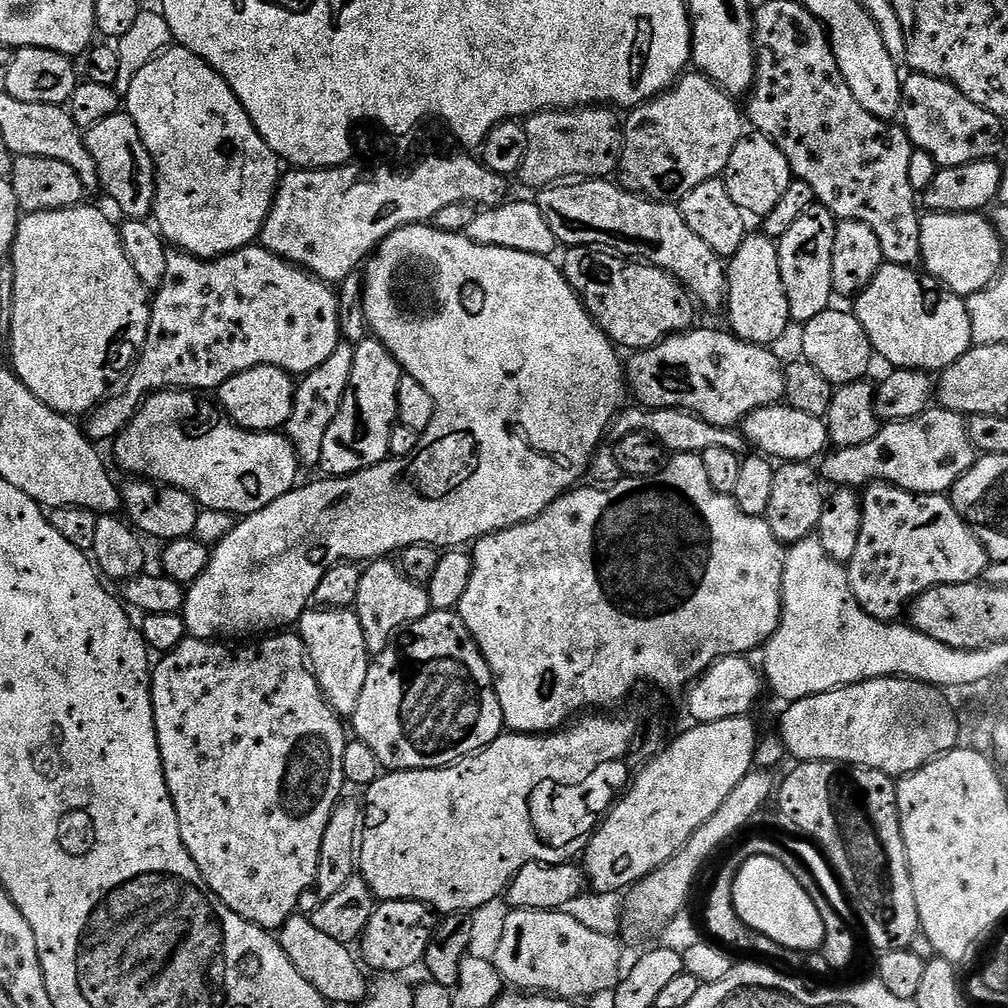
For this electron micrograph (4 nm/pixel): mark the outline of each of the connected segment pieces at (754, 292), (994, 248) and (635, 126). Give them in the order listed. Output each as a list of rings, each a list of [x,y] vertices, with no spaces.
[[[763,231],[745,235],[742,246],[727,261],[726,271],[728,273],[728,324],[733,336],[737,340],[744,340],[748,344],[763,344],[765,346],[775,345],[775,340],[780,340],[788,332],[788,324],[792,320],[790,314],[790,302],[786,302],[786,286],[782,286],[782,270],[778,270],[777,241],[765,236]]]
[[[934,212],[925,215],[920,222],[920,233],[923,271],[941,286],[959,296],[967,298],[989,288],[992,281],[999,276],[1000,267],[1006,263],[1006,248],[1000,243],[1000,235],[994,230],[991,219],[979,212]]]
[[[685,74],[667,92],[631,109],[622,124],[624,149],[619,183],[629,192],[671,204],[684,200],[702,182],[723,177],[734,146],[746,134],[742,108],[736,104],[707,76]]]

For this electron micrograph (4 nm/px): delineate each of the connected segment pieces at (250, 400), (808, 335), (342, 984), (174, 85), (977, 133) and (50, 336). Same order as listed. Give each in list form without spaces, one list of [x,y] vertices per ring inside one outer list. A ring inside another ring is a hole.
[[[254,366],[250,370],[234,374],[220,385],[218,404],[237,428],[242,428],[245,432],[274,432],[287,425],[295,393],[296,384],[289,373],[274,366]]]
[[[836,306],[818,314],[818,318],[803,325],[804,352],[803,359],[809,360],[834,386],[849,384],[855,380],[863,380],[869,374],[868,367],[874,361],[872,343],[866,330],[858,322],[858,318],[851,312],[839,312]]]
[[[307,915],[291,916],[279,928],[278,939],[286,958],[294,962],[294,970],[298,970],[298,974],[302,974],[302,978],[306,978],[306,982],[310,982],[314,990],[318,990],[318,994],[322,994],[325,1000],[333,1005],[356,1006],[368,997],[370,983],[368,984],[367,978],[364,977],[365,969],[357,953],[349,945],[337,942],[335,938],[329,938],[327,934],[322,934],[322,930],[318,930]]]
[[[173,46],[161,56],[155,56],[149,64],[142,66],[142,70],[138,70],[138,74],[134,74],[134,82],[130,82],[130,90],[126,93],[126,111],[134,122],[134,126],[138,126],[138,134],[142,134],[142,142],[150,154],[152,165],[156,168],[156,201],[152,211],[155,227],[165,241],[173,249],[187,252],[189,256],[194,256],[197,260],[219,260],[222,256],[230,256],[234,252],[240,252],[244,248],[255,245],[260,239],[260,231],[272,209],[276,189],[280,187],[282,161],[274,154],[274,150],[270,150],[270,146],[266,146],[254,122],[250,122],[242,102],[238,102],[234,90],[230,90],[230,86],[224,79],[190,50]]]
[[[908,74],[900,86],[900,115],[902,127],[912,139],[913,149],[930,154],[940,168],[957,168],[976,160],[995,157],[1000,148],[1000,120],[978,102],[970,102],[946,80],[933,76]]]
[[[77,206],[54,212],[27,213],[18,226],[18,234],[10,257],[10,262],[14,266],[14,298],[12,299],[12,330],[10,333],[12,360],[10,359],[10,367],[16,373],[17,378],[32,391],[34,398],[38,398],[43,404],[53,408],[55,412],[60,412],[69,418],[87,417],[117,391],[118,385],[125,379],[126,374],[131,373],[141,350],[144,348],[146,334],[150,326],[150,314],[152,313],[149,289],[144,287],[138,274],[134,274],[134,266],[130,266],[130,262],[126,258],[126,250],[120,241],[119,227],[108,221],[106,213],[88,207]]]

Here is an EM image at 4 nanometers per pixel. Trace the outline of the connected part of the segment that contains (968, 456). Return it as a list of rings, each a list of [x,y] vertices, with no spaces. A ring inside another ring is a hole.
[[[932,406],[921,416],[885,423],[878,430],[878,434],[874,434],[874,438],[870,438],[870,442],[862,442],[862,446],[836,448],[829,451],[819,461],[818,475],[825,485],[832,484],[833,489],[851,488],[860,490],[869,484],[892,484],[896,488],[914,494],[938,496],[951,493],[953,486],[972,469],[977,459],[976,447],[970,442],[967,419],[957,412]]]

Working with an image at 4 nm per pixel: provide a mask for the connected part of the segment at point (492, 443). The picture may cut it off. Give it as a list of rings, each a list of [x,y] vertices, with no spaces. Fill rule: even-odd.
[[[411,224],[394,230],[394,234],[390,234],[376,247],[363,269],[364,276],[362,275],[364,313],[368,327],[371,335],[381,340],[386,350],[390,350],[401,369],[407,375],[418,378],[422,386],[426,386],[430,398],[434,398],[436,403],[434,422],[430,422],[426,438],[421,439],[416,451],[408,459],[389,458],[372,468],[355,472],[353,476],[323,478],[324,480],[316,480],[305,488],[297,486],[282,498],[270,502],[270,506],[236,522],[233,529],[211,549],[206,570],[202,570],[193,584],[187,585],[182,615],[191,639],[236,642],[241,638],[260,638],[265,634],[291,629],[299,625],[300,615],[309,611],[310,601],[318,590],[318,582],[322,582],[324,575],[334,565],[388,558],[415,544],[431,544],[437,550],[463,549],[484,536],[493,536],[496,532],[505,532],[508,528],[537,520],[560,497],[573,491],[583,481],[580,479],[587,474],[604,435],[609,435],[612,421],[625,407],[626,368],[622,360],[620,364],[621,353],[617,345],[592,321],[592,316],[585,310],[584,304],[565,278],[561,265],[554,261],[555,259],[547,256],[526,254],[522,250],[482,246],[466,234],[444,232],[428,224]]]

